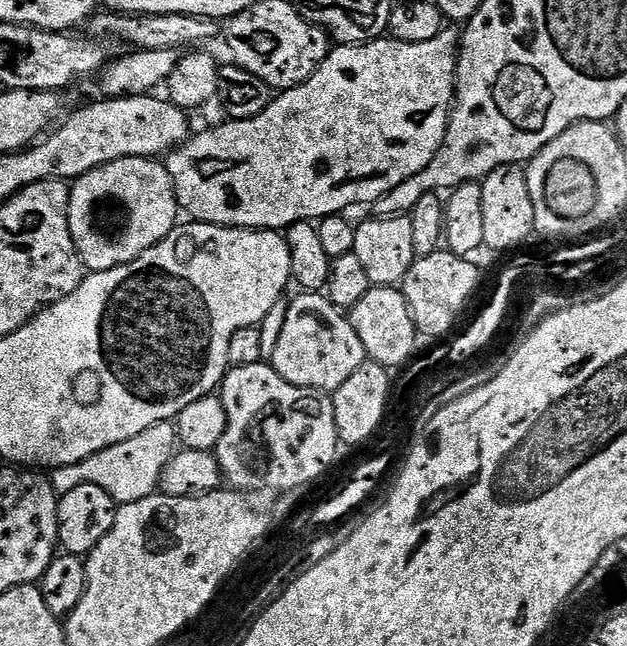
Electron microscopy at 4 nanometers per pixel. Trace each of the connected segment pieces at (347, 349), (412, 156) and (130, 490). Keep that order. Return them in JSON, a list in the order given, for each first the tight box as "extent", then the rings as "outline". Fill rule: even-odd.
[{"extent":[270,292,364,394],"outline":[[[304,292],[289,303],[282,334],[270,361],[283,380],[294,386],[317,388],[319,392],[333,394],[364,361],[362,338],[358,338],[351,319],[332,305],[327,295]]]},{"extent":[166,26,462,230],"outline":[[[444,26],[430,42],[398,42],[391,38],[369,40],[367,44],[345,44],[329,51],[327,58],[320,63],[319,70],[304,84],[296,88],[281,91],[273,99],[262,114],[249,120],[229,119],[227,123],[216,127],[205,127],[202,132],[189,135],[179,148],[167,153],[166,167],[176,187],[176,200],[181,209],[188,212],[193,221],[201,224],[223,224],[226,228],[259,228],[261,230],[286,230],[292,224],[319,222],[327,216],[344,214],[347,208],[355,204],[370,206],[378,198],[385,196],[394,186],[414,178],[414,174],[424,168],[434,158],[436,151],[442,146],[444,135],[448,129],[448,121],[454,107],[456,95],[456,62],[457,52],[462,39],[455,27]]]},{"extent":[50,423,177,505],"outline":[[[175,423],[155,424],[150,426],[150,430],[142,430],[142,434],[126,442],[118,442],[118,446],[110,446],[77,464],[55,469],[50,476],[51,484],[58,494],[74,490],[74,486],[93,484],[102,486],[102,490],[106,490],[117,505],[138,502],[157,491],[162,470],[177,448]]]}]

